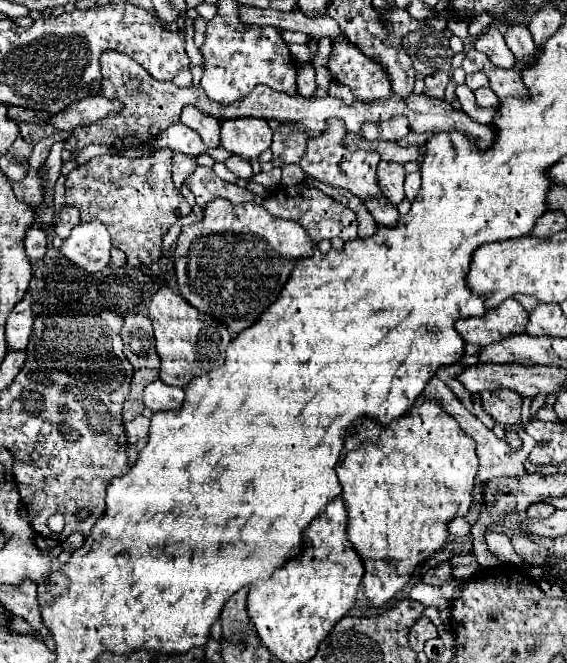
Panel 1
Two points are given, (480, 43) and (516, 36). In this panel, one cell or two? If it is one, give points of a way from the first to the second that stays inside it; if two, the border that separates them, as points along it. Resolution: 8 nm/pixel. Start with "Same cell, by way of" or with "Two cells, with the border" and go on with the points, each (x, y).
Two cells, with the border (504, 32), (505, 42), (507, 43), (509, 50), (511, 50), (511, 52), (513, 52), (513, 54), (515, 55), (518, 64)

